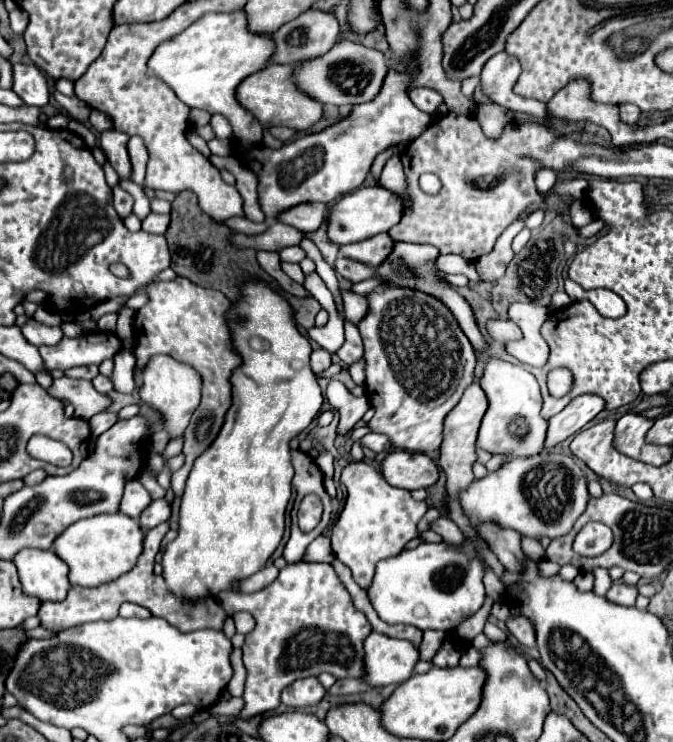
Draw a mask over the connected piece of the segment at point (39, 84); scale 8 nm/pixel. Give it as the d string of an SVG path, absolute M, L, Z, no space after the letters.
M15 64L13 66L13 92L25 100L29 106L43 108L49 104L49 86L43 72L33 64Z

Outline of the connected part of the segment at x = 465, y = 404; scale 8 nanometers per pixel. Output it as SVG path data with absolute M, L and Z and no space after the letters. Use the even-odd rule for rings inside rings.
M471 384L471 386L465 390L461 402L459 402L459 404L449 412L449 416L445 418L445 430L443 430L445 438L443 438L443 444L441 444L439 466L441 466L441 470L447 474L447 492L449 492L449 498L451 498L451 516L449 516L449 518L461 528L465 536L473 536L473 540L475 540L478 546L479 554L483 556L485 562L494 570L495 574L501 577L505 568L486 544L474 537L475 531L470 526L467 526L467 518L461 514L461 508L459 508L459 504L457 504L457 494L459 494L463 488L467 488L467 484L473 480L471 464L473 464L475 458L477 458L477 456L475 456L477 428L479 428L479 424L481 424L485 412L487 412L487 396L485 396L485 392L483 392L477 384Z

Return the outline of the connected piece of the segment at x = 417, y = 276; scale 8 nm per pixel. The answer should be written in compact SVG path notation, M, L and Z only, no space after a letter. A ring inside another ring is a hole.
M397 242L393 246L393 252L385 258L385 262L381 266L377 266L377 278L383 282L385 288L413 288L413 290L421 290L425 294L433 294L433 298L441 300L455 316L457 324L461 326L461 330L465 332L465 336L469 336L469 342L475 348L475 354L481 356L485 354L489 342L485 340L485 336L481 334L477 320L475 320L475 312L471 308L471 304L465 300L463 294L457 292L457 288L453 288L437 270L437 258L439 258L439 250L435 246L429 244L405 244L405 242Z

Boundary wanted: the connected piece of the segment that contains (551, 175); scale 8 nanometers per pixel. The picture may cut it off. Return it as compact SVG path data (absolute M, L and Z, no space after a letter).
M542 169L536 173L535 184L539 192L547 193L551 190L556 182L557 175L549 169Z

